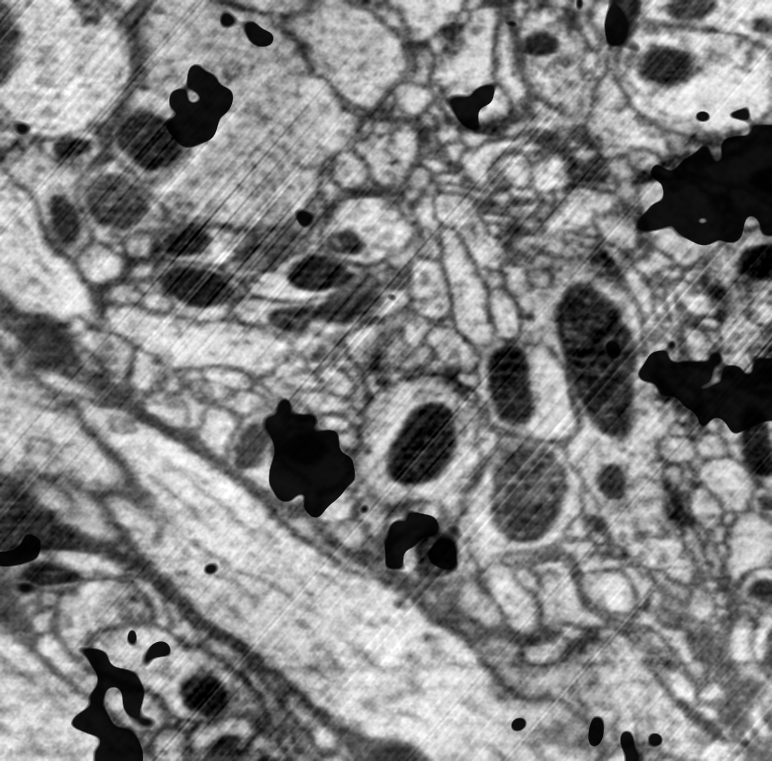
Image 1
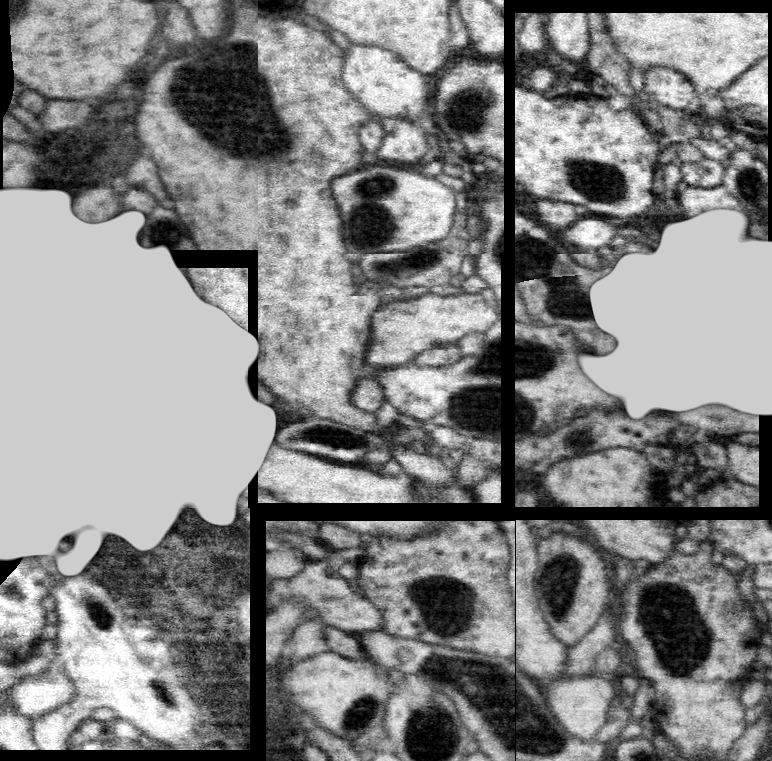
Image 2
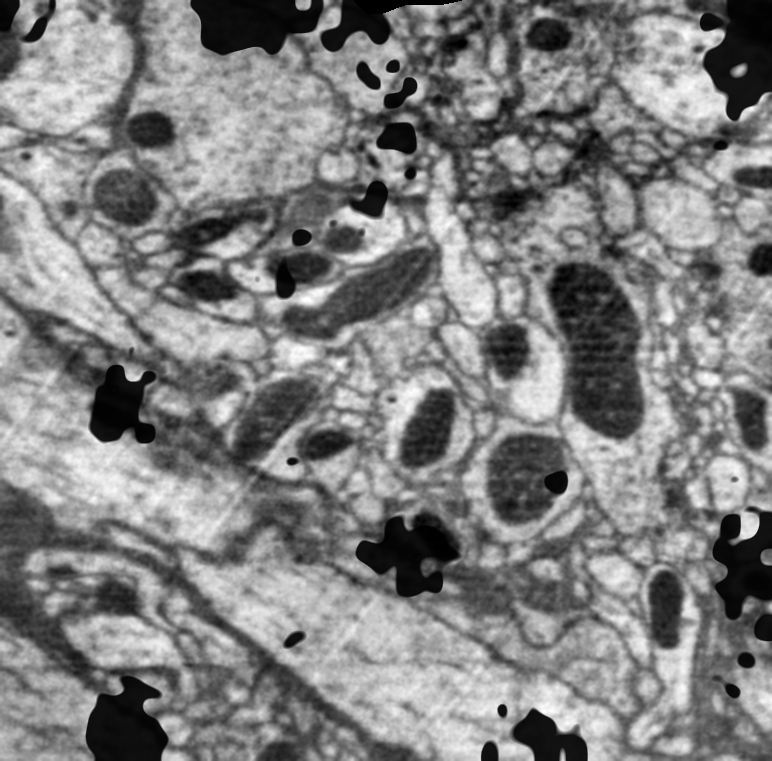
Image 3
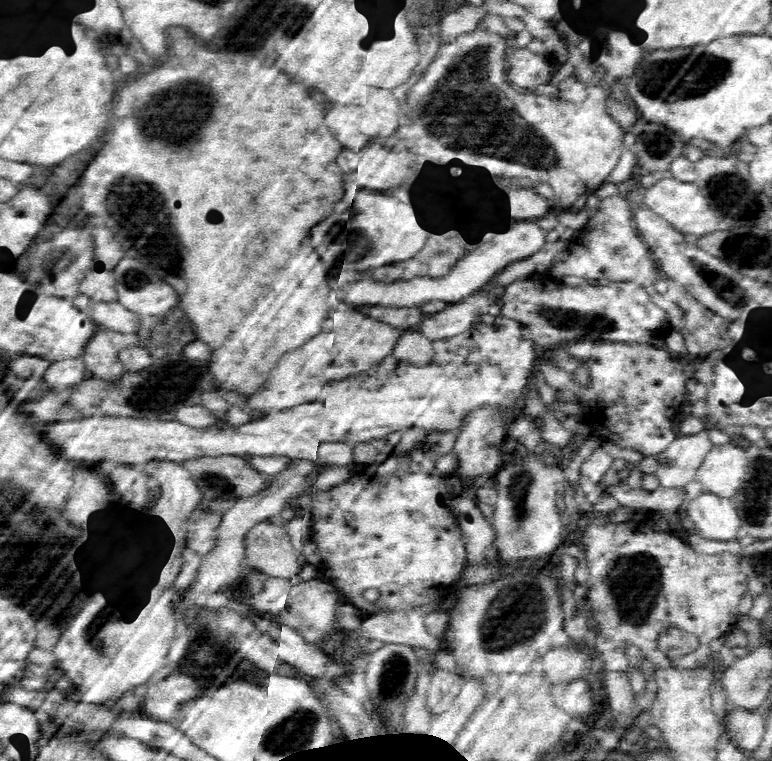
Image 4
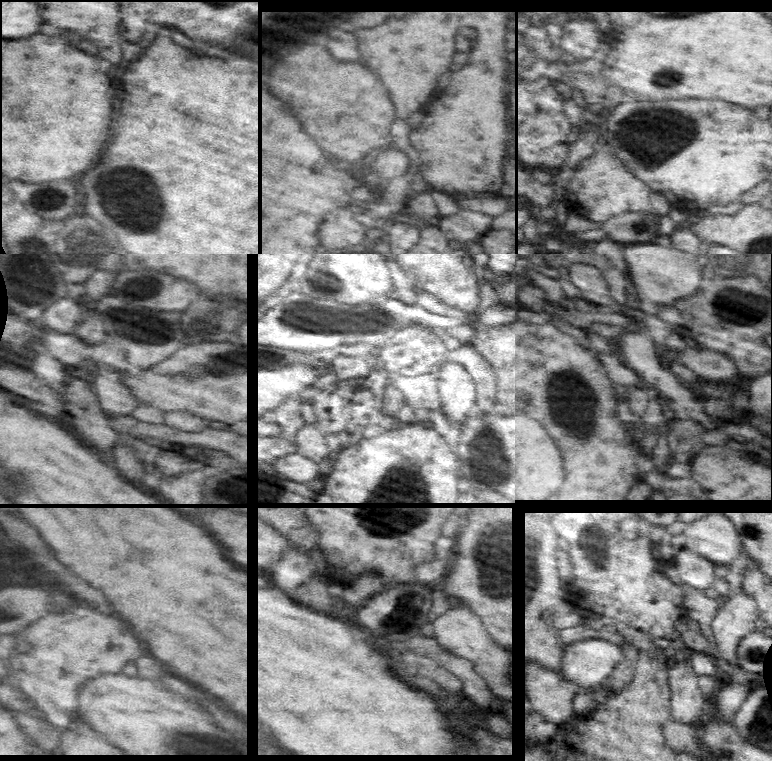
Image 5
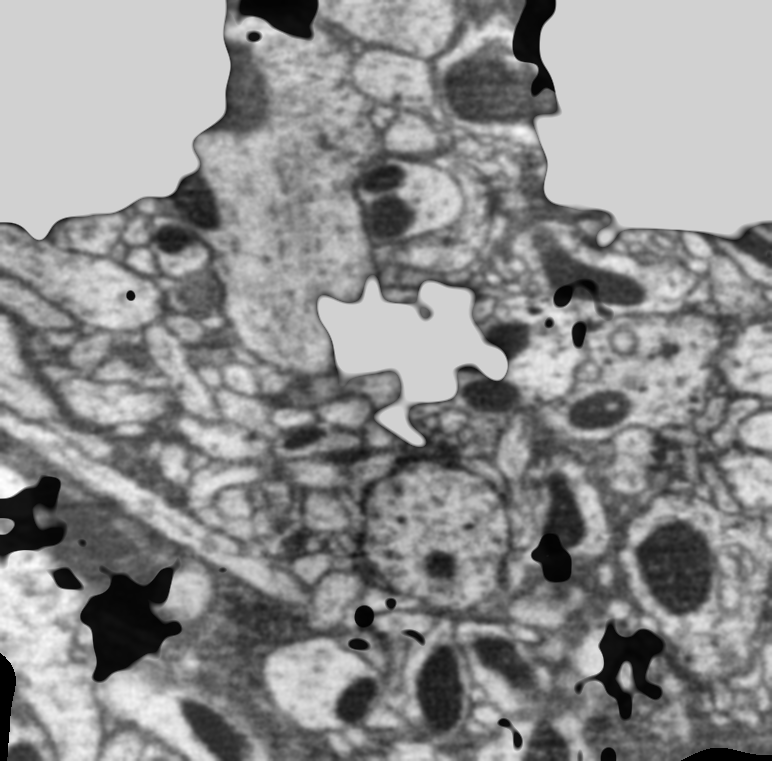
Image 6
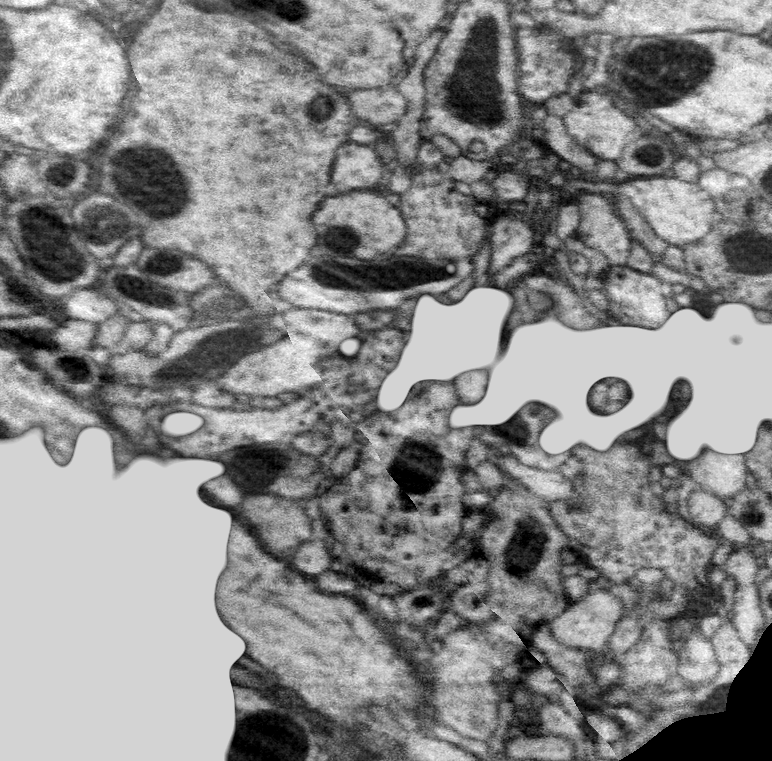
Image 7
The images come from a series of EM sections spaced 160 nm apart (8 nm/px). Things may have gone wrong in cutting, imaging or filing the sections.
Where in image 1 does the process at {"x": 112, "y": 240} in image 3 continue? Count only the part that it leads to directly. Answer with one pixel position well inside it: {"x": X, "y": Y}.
{"x": 98, "y": 263}

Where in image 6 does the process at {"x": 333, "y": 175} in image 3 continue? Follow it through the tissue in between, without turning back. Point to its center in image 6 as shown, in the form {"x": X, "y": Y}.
{"x": 409, "y": 133}

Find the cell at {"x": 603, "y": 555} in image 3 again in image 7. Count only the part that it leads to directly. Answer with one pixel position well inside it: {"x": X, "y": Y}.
{"x": 588, "y": 624}

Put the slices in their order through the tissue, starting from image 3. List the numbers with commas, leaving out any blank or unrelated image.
3, 1, 5, 7, 4, 6, 2

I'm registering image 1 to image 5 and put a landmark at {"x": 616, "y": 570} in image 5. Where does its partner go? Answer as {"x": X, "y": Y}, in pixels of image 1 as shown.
{"x": 630, "y": 514}

